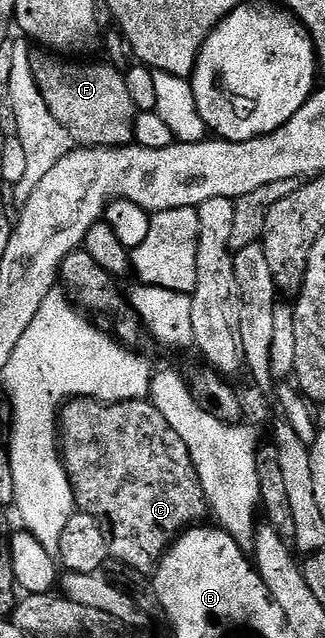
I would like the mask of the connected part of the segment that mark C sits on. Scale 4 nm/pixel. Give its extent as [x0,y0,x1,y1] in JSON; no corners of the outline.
[59,398,210,576]

